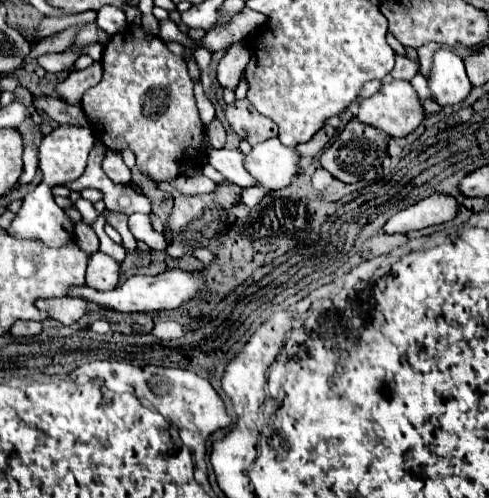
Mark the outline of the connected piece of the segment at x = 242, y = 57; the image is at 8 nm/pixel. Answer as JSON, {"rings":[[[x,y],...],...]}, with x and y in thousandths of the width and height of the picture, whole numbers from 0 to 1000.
{"rings":[[[476,86],[444,135],[444,163],[456,179],[481,179],[509,127],[509,98],[497,86]]]}

